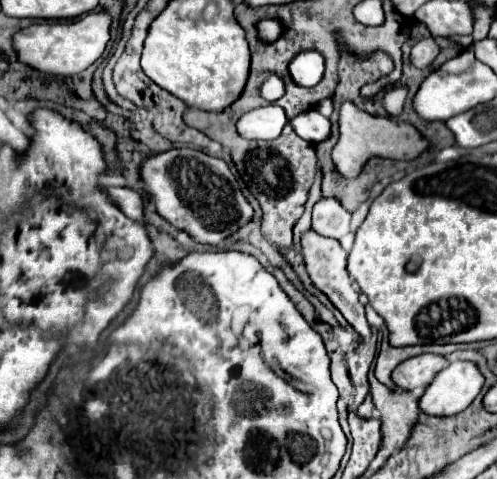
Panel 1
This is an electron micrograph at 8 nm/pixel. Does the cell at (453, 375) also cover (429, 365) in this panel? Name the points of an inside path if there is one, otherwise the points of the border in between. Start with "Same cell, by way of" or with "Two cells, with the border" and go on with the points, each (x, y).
Two cells, with the border (418, 394), (423, 392), (438, 375), (438, 372), (447, 368), (449, 363)

